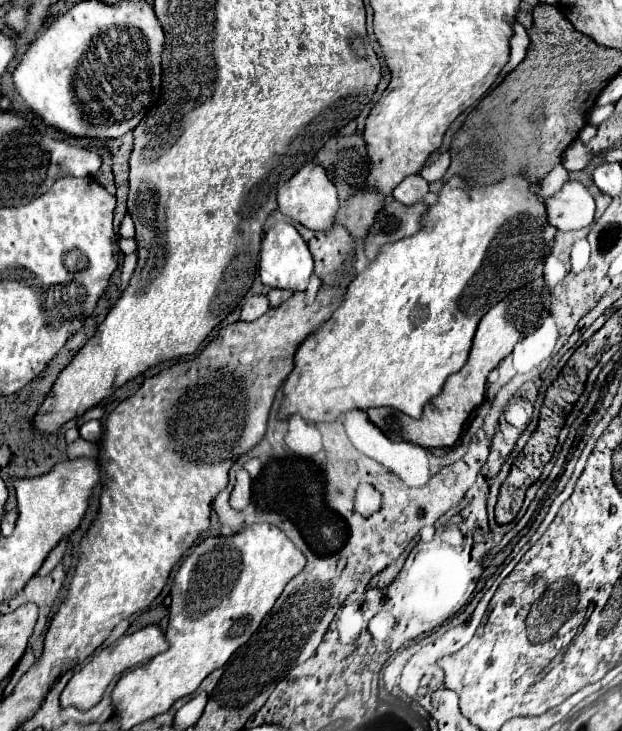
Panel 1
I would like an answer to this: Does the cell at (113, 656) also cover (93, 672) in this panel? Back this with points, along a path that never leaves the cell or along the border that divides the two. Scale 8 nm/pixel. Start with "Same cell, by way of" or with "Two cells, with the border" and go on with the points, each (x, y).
Same cell, by way of (105, 665)

